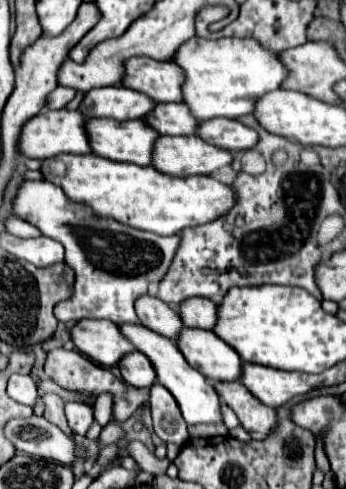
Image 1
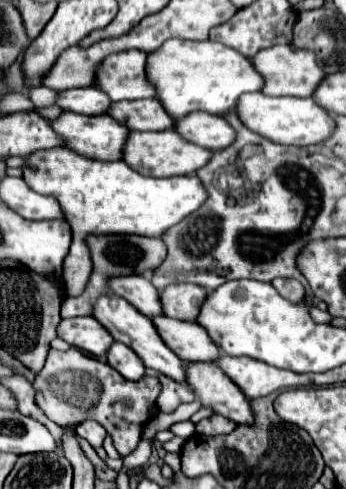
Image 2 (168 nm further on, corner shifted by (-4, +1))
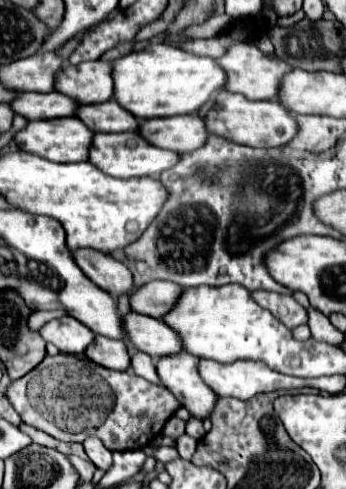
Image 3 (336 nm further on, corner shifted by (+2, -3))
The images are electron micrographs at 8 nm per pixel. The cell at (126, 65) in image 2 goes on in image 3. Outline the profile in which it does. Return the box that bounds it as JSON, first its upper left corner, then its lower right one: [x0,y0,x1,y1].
[54,60,114,104]

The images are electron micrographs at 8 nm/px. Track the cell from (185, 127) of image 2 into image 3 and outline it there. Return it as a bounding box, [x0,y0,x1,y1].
[138,114,208,154]

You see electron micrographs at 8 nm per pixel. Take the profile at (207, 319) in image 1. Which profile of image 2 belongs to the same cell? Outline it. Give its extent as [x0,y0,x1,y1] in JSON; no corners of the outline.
[160,284,208,322]

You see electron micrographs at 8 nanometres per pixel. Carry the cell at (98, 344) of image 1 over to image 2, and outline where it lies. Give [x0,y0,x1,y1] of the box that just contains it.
[58,316,114,360]

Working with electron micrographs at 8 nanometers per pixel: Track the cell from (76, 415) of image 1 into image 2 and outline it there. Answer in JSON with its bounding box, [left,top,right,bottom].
[76,420,106,448]

